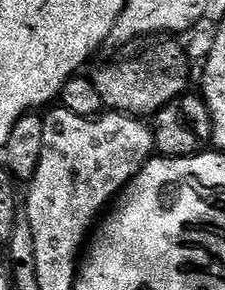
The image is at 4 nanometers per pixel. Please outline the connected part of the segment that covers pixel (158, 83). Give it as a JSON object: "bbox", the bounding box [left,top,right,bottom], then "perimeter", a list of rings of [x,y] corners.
{"bbox":[90,43,189,117],"perimeter":[[[168,43],[149,63],[143,63],[140,59],[132,59],[129,63],[104,63],[90,72],[90,78],[101,104],[108,111],[118,111],[121,115],[152,117],[158,109],[189,90],[188,67],[180,60],[183,55],[184,51],[178,44]]]}

